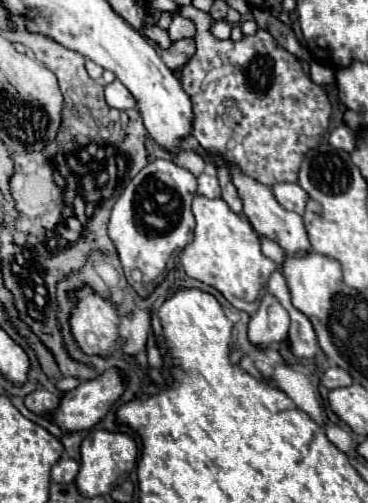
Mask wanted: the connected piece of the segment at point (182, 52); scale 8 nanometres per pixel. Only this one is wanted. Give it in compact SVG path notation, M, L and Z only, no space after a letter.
M146 37L146 41L148 41L148 45L152 45L158 53L160 53L160 57L162 57L162 61L174 71L174 69L180 69L186 61L188 61L188 57L194 53L194 41L192 39L180 39L180 41L176 41L172 47L168 47L168 49L160 49L158 47L158 43L156 41L152 41L150 37Z

